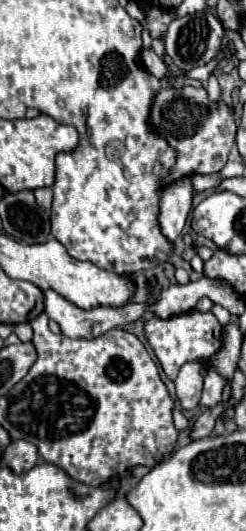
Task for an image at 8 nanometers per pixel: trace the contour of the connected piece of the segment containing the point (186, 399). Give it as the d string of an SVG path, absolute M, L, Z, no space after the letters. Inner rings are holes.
M187 361L179 369L179 375L175 379L175 387L177 387L177 397L183 405L183 409L197 407L197 403L201 399L203 379L205 379L203 369L205 369L203 361Z

